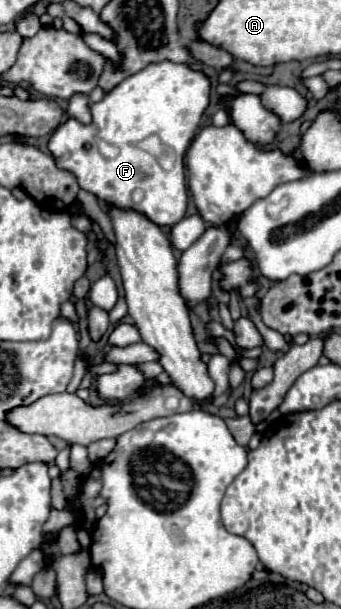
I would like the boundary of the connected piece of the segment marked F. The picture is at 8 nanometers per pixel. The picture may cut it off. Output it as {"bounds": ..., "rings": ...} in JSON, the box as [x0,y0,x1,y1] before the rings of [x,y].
{"bounds":[48,60,210,226],"rings":[[[166,60],[150,64],[138,74],[124,78],[100,102],[90,102],[90,124],[82,124],[76,118],[68,118],[64,124],[60,124],[50,136],[48,150],[52,152],[56,166],[60,170],[72,172],[78,180],[78,186],[86,192],[92,192],[98,200],[112,208],[136,210],[158,226],[174,226],[184,218],[188,204],[184,154],[196,134],[208,102],[210,80],[202,72],[190,70],[186,64],[174,64]]]}

